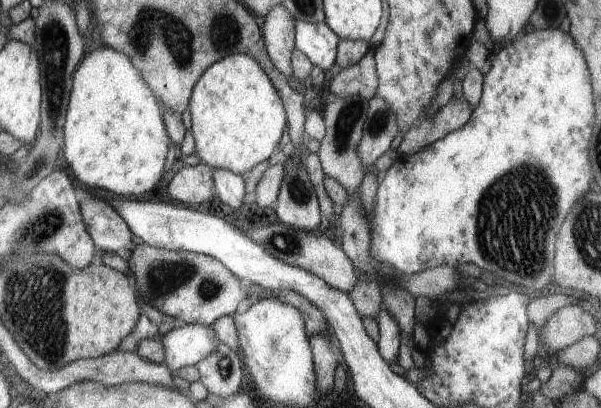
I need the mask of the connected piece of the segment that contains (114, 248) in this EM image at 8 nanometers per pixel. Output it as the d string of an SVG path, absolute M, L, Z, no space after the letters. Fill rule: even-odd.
M89 195L79 203L79 210L95 249L124 255L130 252L134 244L126 222L117 215L110 204Z

